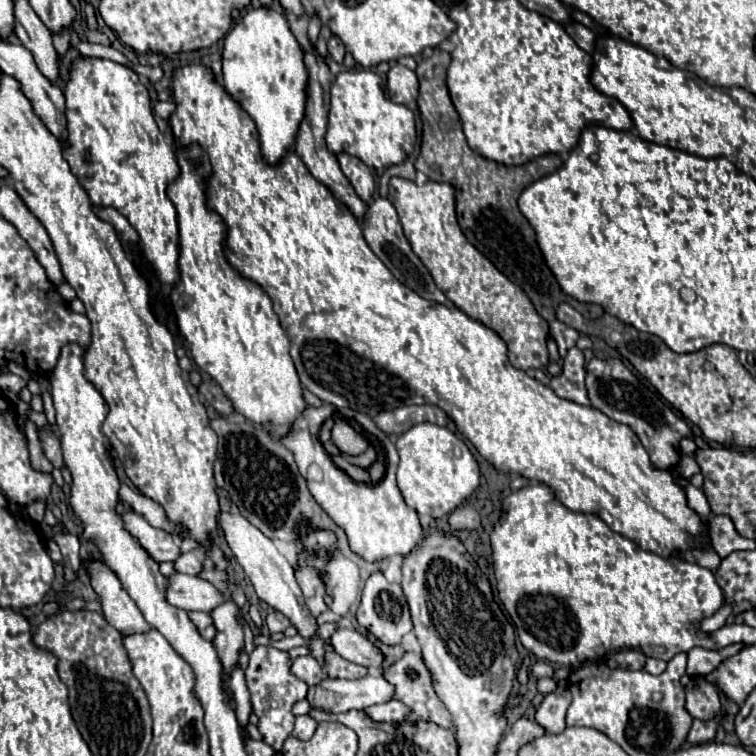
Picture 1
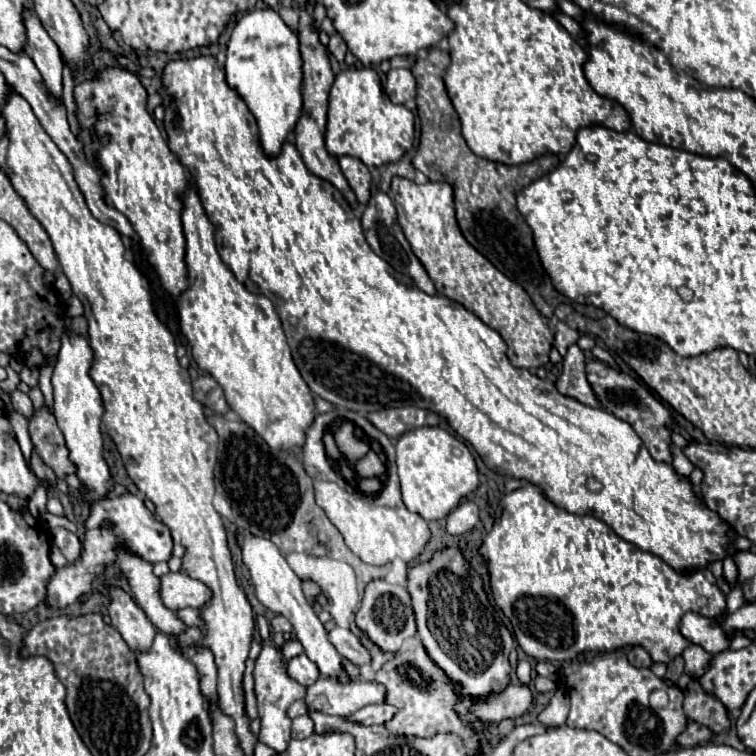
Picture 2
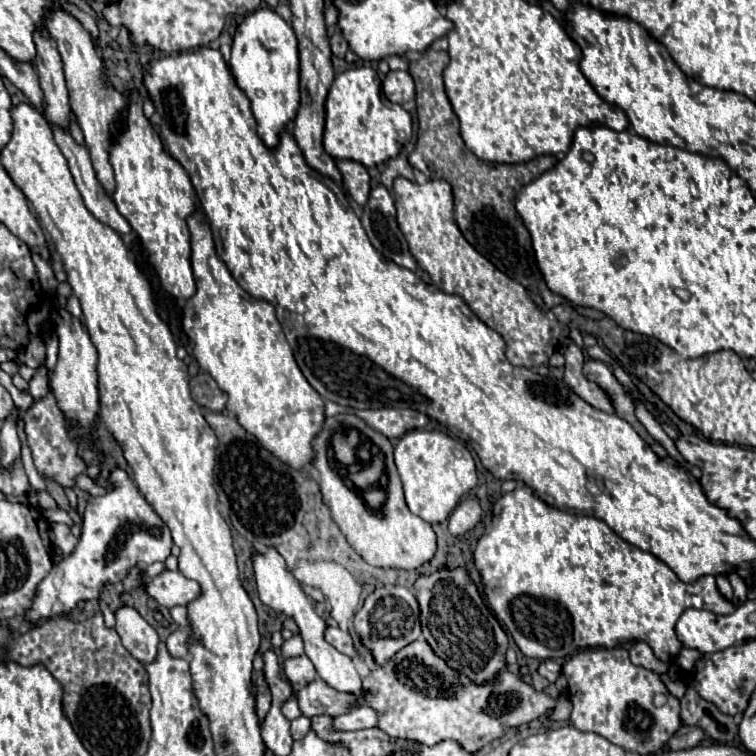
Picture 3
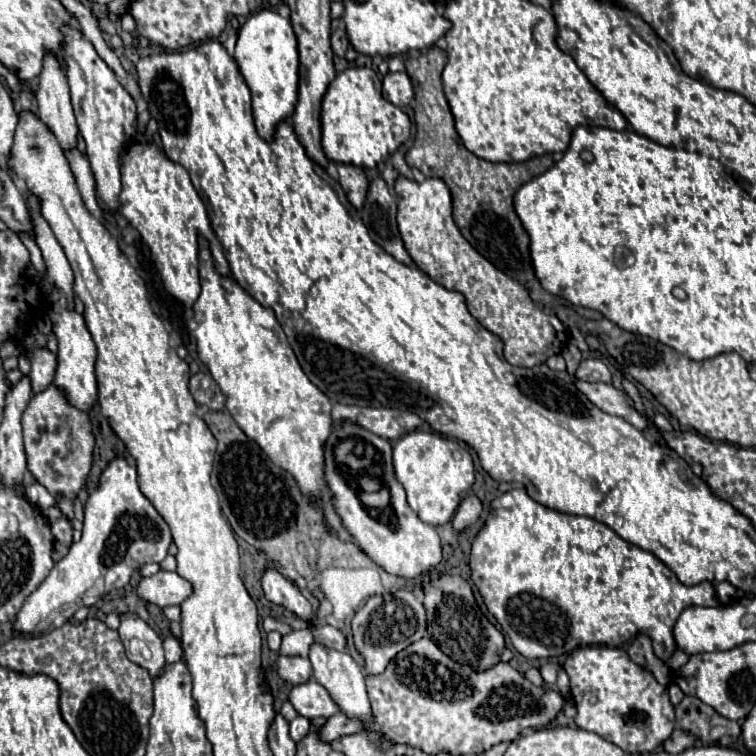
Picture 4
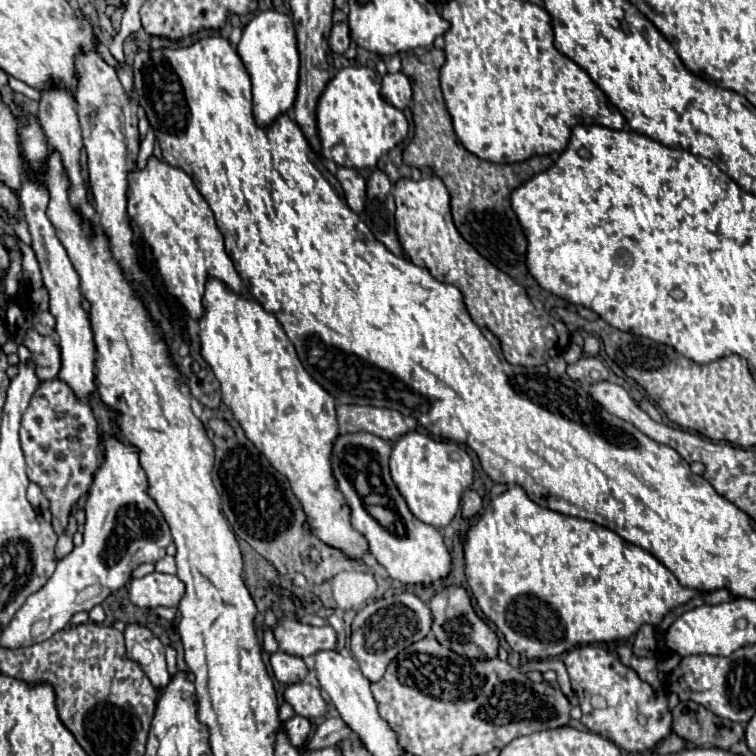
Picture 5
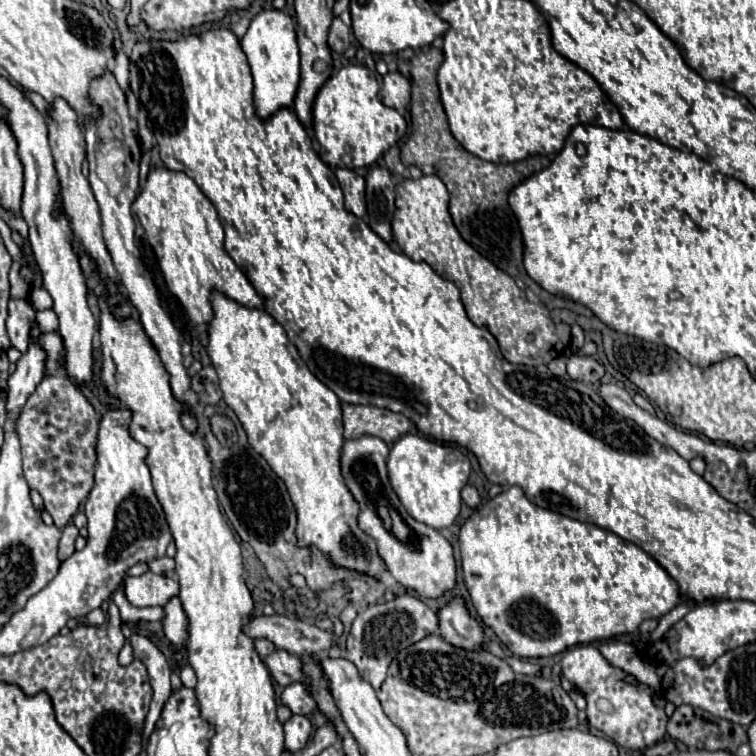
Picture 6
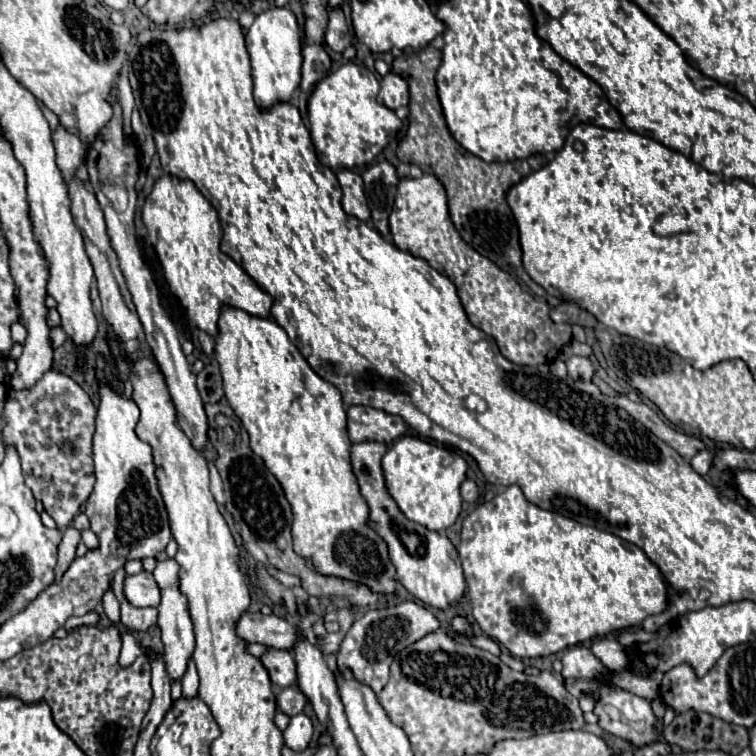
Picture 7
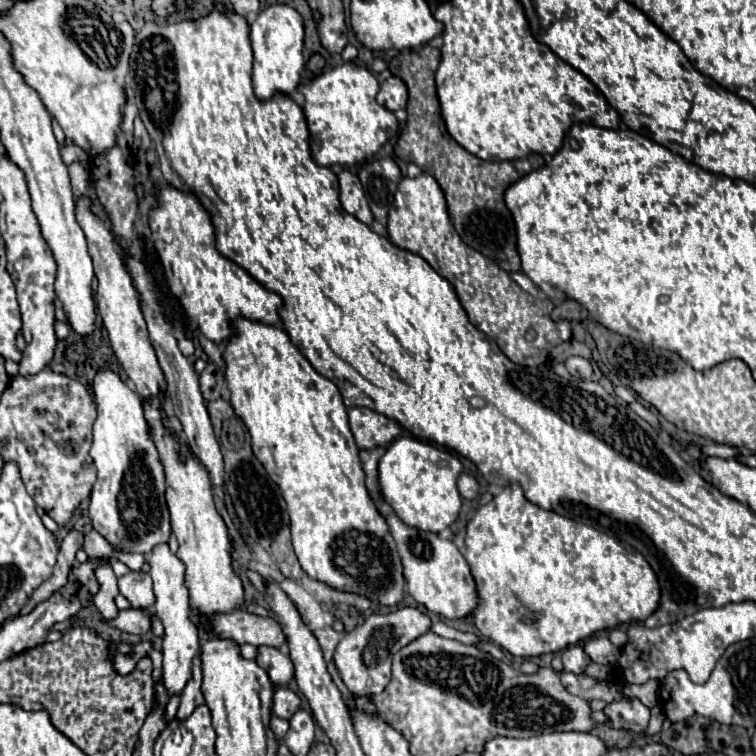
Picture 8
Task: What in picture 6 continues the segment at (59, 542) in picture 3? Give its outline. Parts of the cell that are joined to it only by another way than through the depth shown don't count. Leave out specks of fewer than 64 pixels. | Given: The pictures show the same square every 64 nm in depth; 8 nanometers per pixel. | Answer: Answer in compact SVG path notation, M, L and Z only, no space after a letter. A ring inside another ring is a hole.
M64 374L46 376L34 394L28 398L24 412L18 418L18 436L22 444L22 458L24 458L24 476L30 488L38 490L44 498L44 506L54 518L56 528L64 528L72 516L78 512L82 500L86 500L88 492L92 490L92 472L96 466L96 438L98 438L98 416L92 404L84 398L84 394L74 386L74 382Z

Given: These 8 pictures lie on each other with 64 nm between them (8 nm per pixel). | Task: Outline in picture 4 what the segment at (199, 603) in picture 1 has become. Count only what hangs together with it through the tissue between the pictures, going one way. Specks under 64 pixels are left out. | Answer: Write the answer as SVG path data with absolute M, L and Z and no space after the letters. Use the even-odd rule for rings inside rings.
M160 570L150 578L142 578L136 586L140 600L152 602L160 608L182 604L192 594L192 584L178 576L178 572Z

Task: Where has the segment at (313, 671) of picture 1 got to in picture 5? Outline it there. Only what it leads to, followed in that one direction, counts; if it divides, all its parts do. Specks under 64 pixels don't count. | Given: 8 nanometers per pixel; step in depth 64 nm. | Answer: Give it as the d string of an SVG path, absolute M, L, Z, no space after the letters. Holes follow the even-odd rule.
M280 650L270 656L270 664L276 674L276 680L280 680L282 684L302 682L308 674L308 666L304 664L304 660L300 656L290 656Z

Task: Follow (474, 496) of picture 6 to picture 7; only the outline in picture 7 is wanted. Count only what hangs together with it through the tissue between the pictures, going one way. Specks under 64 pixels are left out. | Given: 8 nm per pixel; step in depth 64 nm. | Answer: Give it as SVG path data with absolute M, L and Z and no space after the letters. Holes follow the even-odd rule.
M464 480L464 484L462 484L462 498L466 500L466 502L478 502L478 488L476 488L476 484L472 482L472 480Z

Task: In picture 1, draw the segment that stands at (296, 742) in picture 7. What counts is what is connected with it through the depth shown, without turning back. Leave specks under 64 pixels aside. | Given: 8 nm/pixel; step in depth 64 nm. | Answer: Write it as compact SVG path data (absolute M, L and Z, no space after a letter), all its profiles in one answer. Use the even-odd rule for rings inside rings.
M306 714L306 716L298 716L292 734L294 734L296 738L300 738L300 740L310 740L312 734L316 732L316 726L318 726L318 722L312 720L308 714Z

